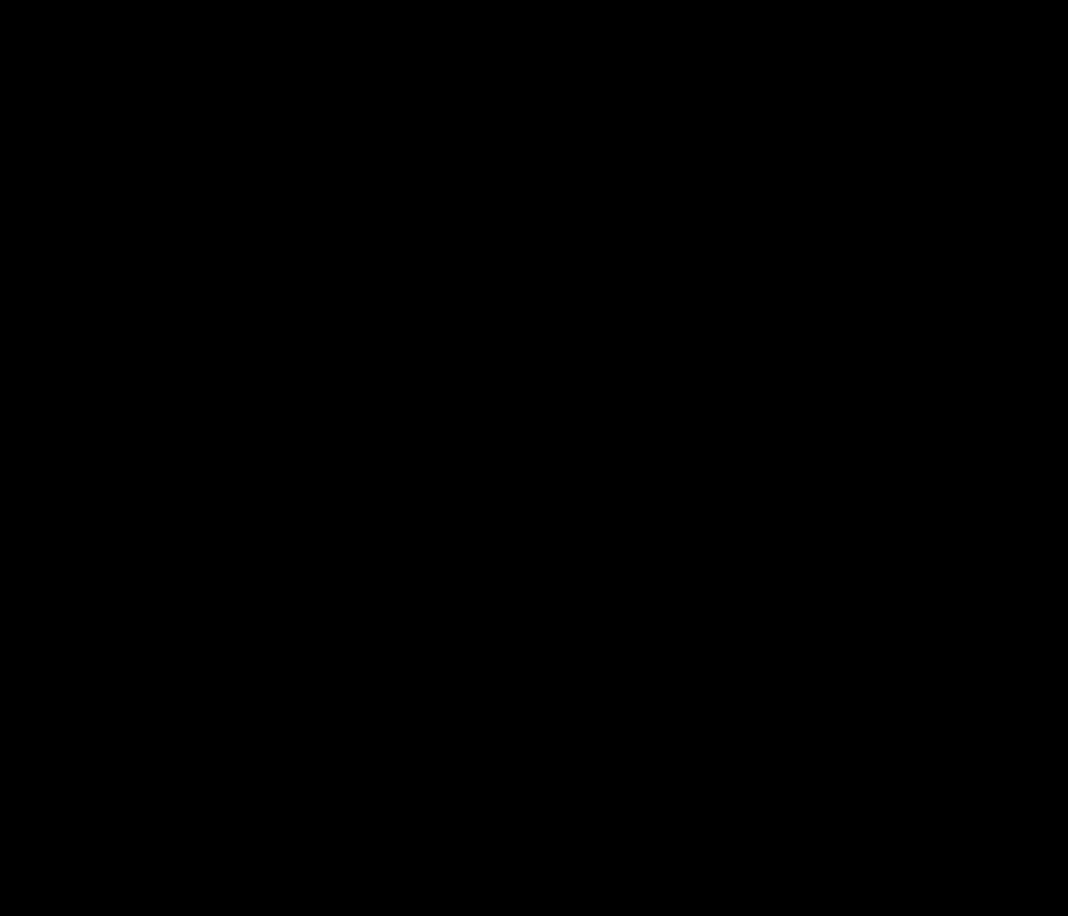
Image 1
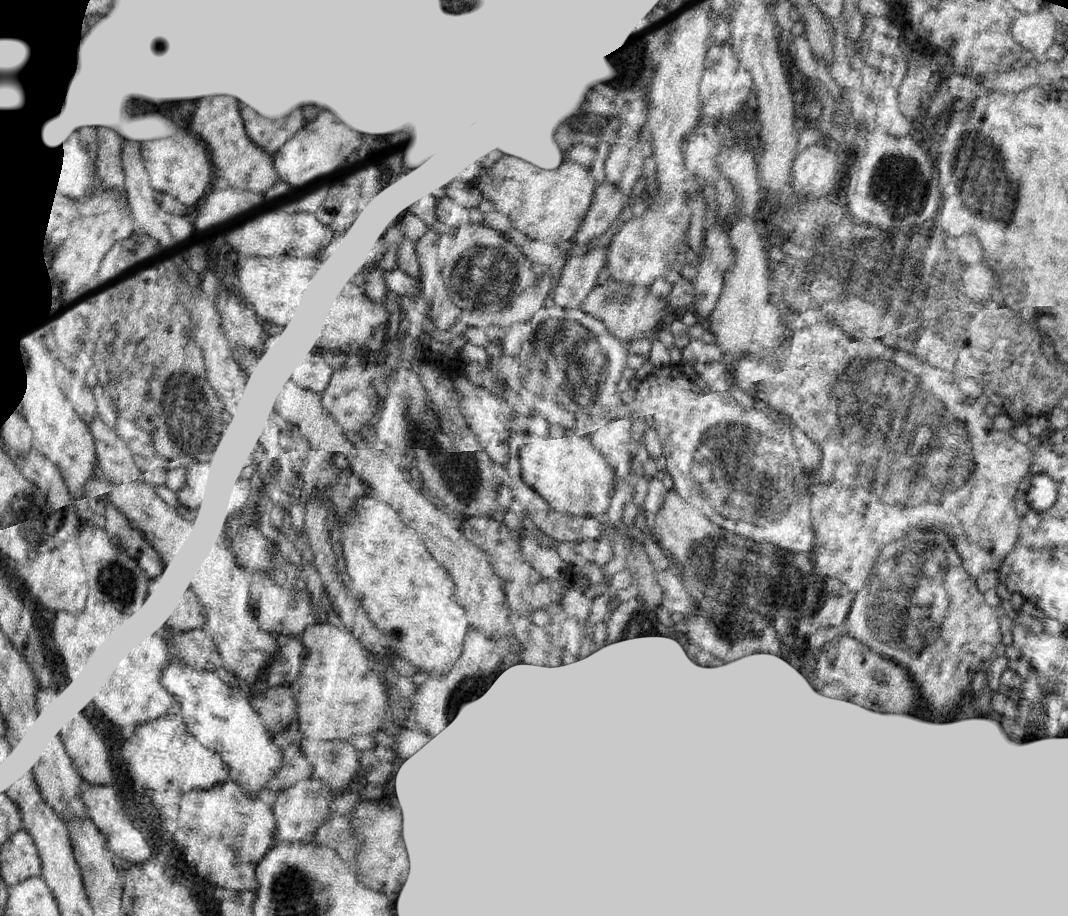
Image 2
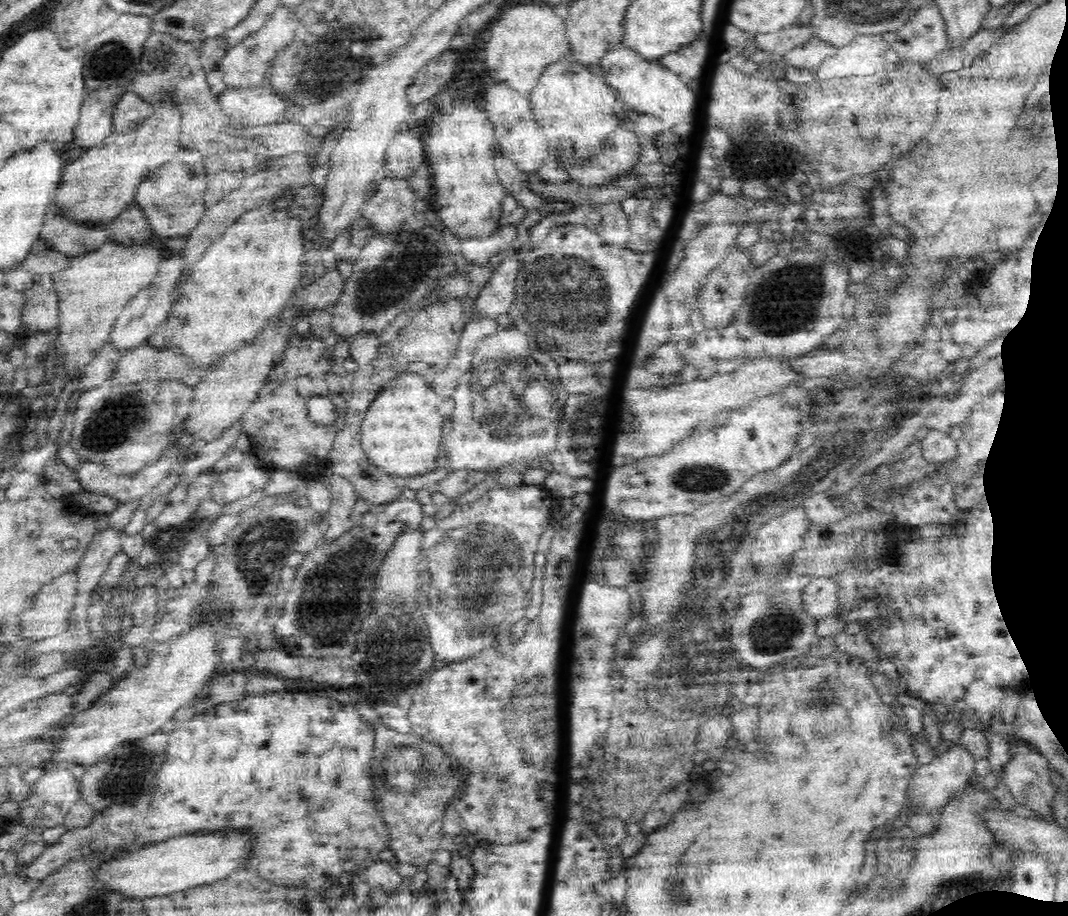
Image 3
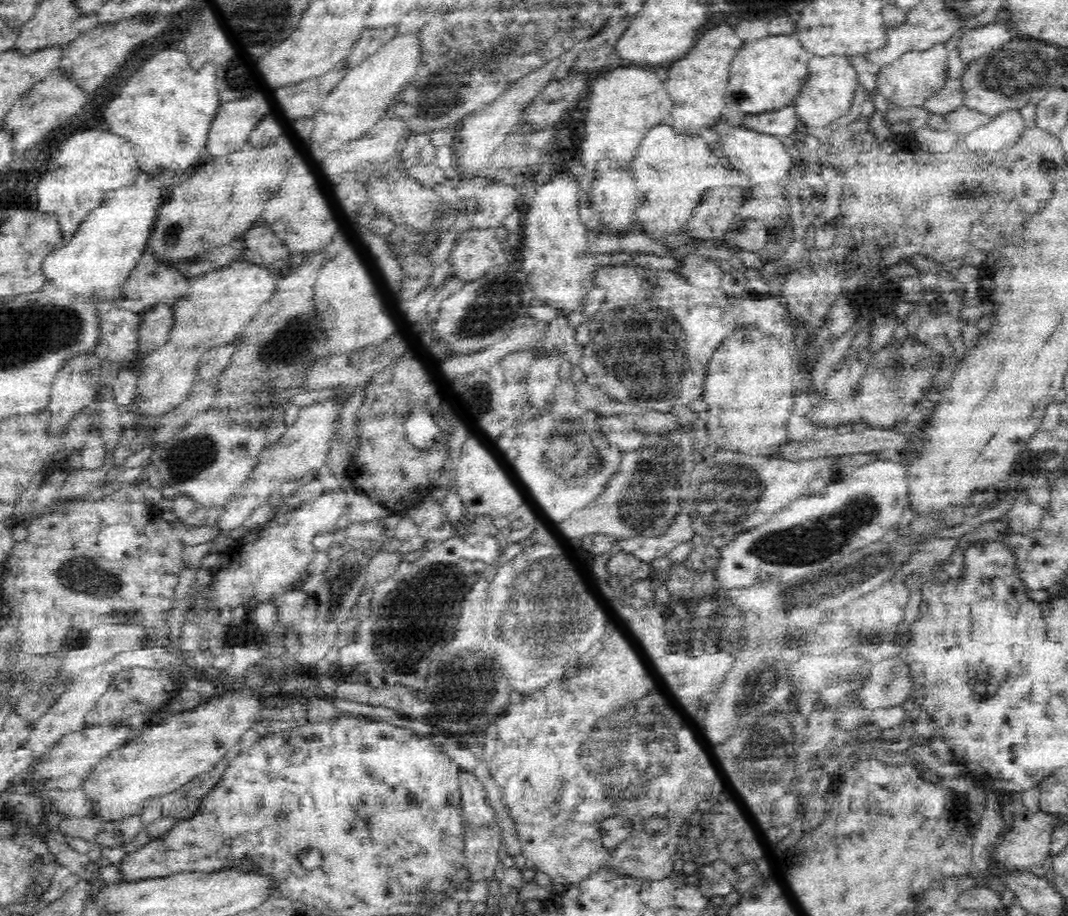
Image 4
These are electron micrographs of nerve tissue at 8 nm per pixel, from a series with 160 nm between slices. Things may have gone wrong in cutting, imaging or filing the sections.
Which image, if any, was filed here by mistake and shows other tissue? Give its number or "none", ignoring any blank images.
none

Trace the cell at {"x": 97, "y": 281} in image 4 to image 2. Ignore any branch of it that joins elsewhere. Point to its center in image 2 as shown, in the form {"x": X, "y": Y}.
{"x": 222, "y": 717}

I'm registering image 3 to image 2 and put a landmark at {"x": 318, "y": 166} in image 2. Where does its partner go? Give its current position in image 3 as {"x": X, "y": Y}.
{"x": 617, "y": 90}

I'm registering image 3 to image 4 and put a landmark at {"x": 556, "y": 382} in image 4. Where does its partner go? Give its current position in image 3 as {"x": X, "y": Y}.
{"x": 487, "y": 327}

